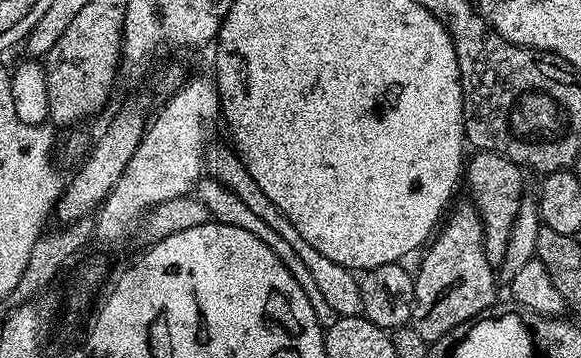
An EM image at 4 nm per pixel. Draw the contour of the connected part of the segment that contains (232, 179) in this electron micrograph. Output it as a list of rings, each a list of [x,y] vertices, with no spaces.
[[[227,150],[227,152],[215,152],[210,158],[208,155],[205,168],[210,177],[215,179],[216,182],[223,183],[231,193],[239,196],[249,212],[258,216],[259,220],[262,220],[263,223],[270,225],[298,253],[299,260],[302,260],[303,264],[310,269],[315,284],[321,290],[322,295],[327,300],[327,304],[330,305],[334,315],[343,318],[355,318],[361,314],[361,283],[358,275],[354,271],[347,269],[343,264],[335,264],[335,260],[330,260],[329,257],[323,256],[323,252],[316,251],[311,244],[307,243],[307,240],[303,239],[303,236],[283,216],[279,208],[276,208],[275,204],[272,204],[259,184],[256,184],[255,180],[252,179],[251,174],[247,172],[236,153]]]

